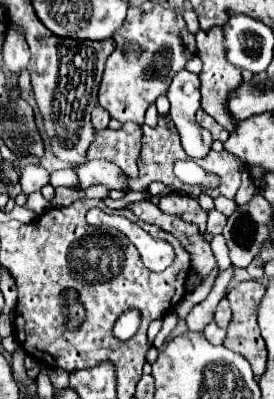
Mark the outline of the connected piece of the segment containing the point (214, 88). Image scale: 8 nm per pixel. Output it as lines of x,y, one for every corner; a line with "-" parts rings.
211,28
211,30
199,30
197,36
197,56
203,60
203,70
201,70
201,108
213,116
229,134
233,134
239,126
239,122
233,118
233,114
227,108
227,100
229,96
235,92
235,88
239,88
239,84
243,82
241,78
241,70
235,68
229,60
227,60
227,50
225,50
225,36
223,36
223,28

